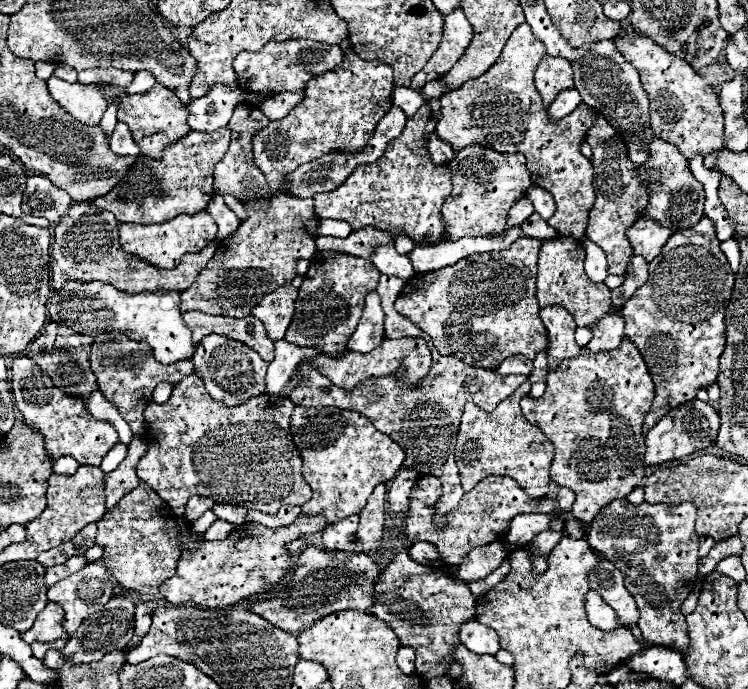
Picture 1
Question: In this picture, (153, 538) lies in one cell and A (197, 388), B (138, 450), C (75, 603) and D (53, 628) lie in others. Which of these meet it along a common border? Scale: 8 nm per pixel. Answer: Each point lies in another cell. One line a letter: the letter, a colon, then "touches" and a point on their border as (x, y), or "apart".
A: touches (161, 498)
B: touches (124, 495)
C: touches (108, 570)
D: apart

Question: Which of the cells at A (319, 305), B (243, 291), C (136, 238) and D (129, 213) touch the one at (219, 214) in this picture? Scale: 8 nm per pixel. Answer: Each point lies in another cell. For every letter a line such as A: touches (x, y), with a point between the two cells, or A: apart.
A: apart
B: touches (231, 234)
C: touches (214, 222)
D: touches (210, 201)

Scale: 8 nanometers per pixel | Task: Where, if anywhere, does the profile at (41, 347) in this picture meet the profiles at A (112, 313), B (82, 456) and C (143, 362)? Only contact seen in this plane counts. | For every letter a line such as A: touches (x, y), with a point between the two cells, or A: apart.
A: touches (71, 329)
B: touches (52, 381)
C: touches (91, 366)

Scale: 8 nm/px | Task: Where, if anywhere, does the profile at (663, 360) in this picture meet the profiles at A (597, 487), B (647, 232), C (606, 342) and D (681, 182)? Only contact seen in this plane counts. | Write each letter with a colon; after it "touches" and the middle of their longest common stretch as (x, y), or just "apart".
A: touches (649, 375)
B: touches (663, 246)
C: touches (624, 322)
D: touches (689, 226)

